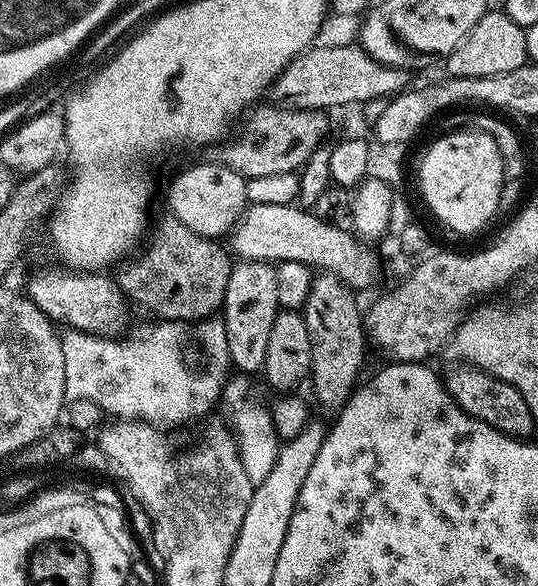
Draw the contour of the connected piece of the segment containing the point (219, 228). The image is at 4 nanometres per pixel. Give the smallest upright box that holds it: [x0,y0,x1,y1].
[169,164,248,238]

